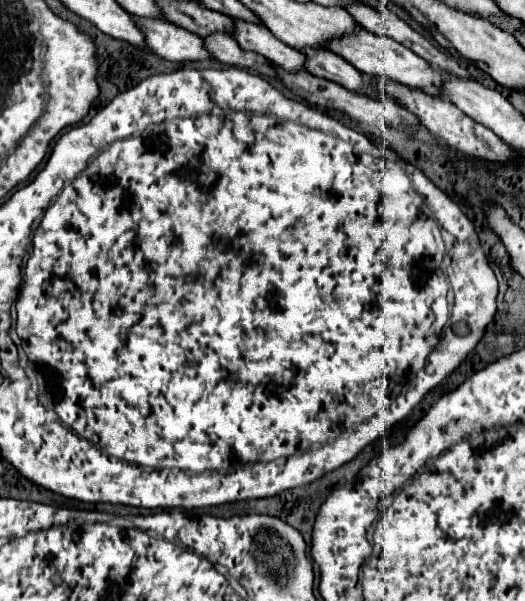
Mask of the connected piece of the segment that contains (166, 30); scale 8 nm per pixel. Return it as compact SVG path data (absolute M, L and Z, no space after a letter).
M137 20L137 26L145 32L147 46L161 58L171 62L195 62L195 60L213 60L207 52L203 40L175 24L163 24L161 20Z

